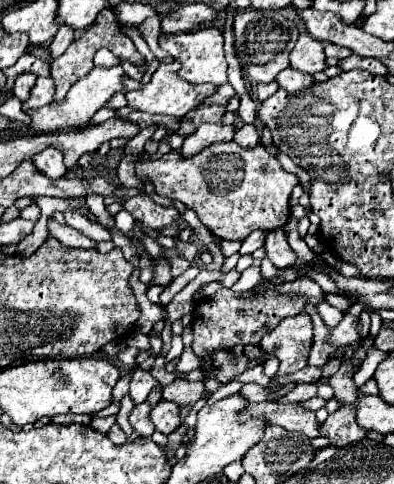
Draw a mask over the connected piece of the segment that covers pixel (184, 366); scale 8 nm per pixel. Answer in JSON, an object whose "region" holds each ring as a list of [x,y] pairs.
{"region":[[[185,347],[181,358],[179,358],[179,362],[177,362],[177,366],[175,366],[175,370],[177,372],[191,372],[195,368],[201,368],[203,364],[205,364],[203,358],[195,356],[191,347]]]}

